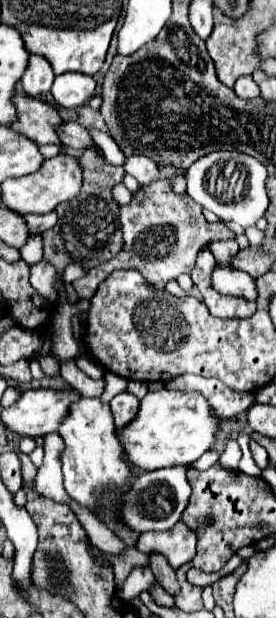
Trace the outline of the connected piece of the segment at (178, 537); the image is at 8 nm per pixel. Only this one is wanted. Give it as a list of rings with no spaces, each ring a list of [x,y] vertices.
[[[177,522],[175,528],[167,532],[145,532],[139,536],[135,548],[143,554],[161,554],[167,558],[173,570],[181,568],[195,556],[197,536],[185,528],[183,522]]]

